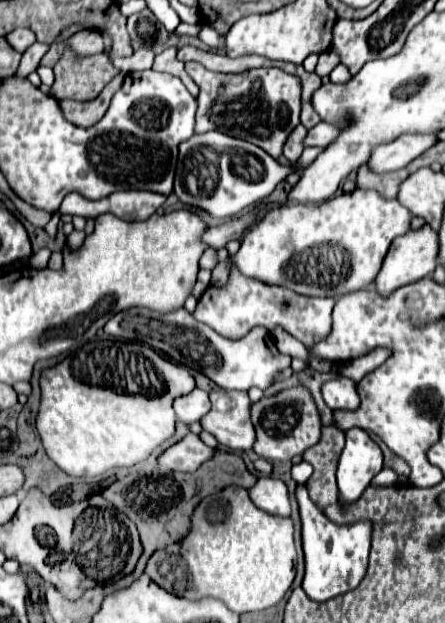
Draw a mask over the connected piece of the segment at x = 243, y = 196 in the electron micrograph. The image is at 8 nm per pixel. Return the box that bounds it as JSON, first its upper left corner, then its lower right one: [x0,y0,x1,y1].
[174,130,288,218]

